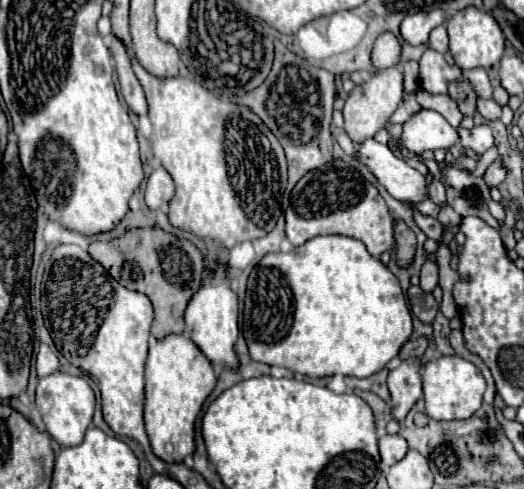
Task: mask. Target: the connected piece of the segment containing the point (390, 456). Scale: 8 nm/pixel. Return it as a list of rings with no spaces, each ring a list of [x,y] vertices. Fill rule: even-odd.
[[[381,436],[379,438],[379,452],[381,452],[381,460],[385,466],[393,466],[395,462],[399,462],[405,454],[407,454],[409,446],[407,440],[401,436]]]

